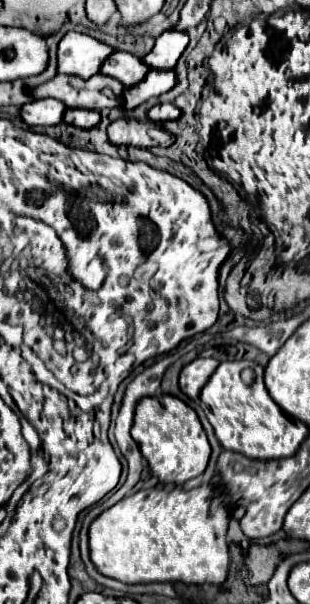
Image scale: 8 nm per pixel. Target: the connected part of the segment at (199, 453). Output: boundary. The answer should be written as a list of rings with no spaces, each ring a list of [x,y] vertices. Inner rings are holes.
[[[165,394],[161,398],[143,398],[135,408],[131,436],[149,462],[151,474],[163,484],[183,484],[189,478],[203,474],[207,468],[211,448],[199,416],[191,406],[175,396]]]

